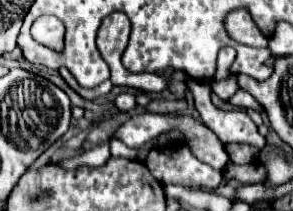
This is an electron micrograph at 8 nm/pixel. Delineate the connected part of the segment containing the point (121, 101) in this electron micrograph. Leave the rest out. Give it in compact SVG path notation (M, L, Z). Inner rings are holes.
M119 93L115 97L115 105L117 109L125 109L125 111L131 111L135 107L135 95L133 93Z

